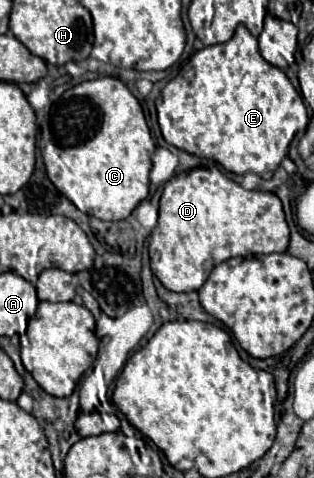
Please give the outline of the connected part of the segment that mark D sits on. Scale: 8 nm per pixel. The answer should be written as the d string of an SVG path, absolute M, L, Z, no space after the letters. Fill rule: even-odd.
M216 166L194 168L168 180L160 198L158 224L150 234L150 262L156 278L172 292L198 290L210 276L212 268L234 256L260 256L272 252L286 252L290 230L282 212L282 202L272 192L246 190L234 180L226 178Z

